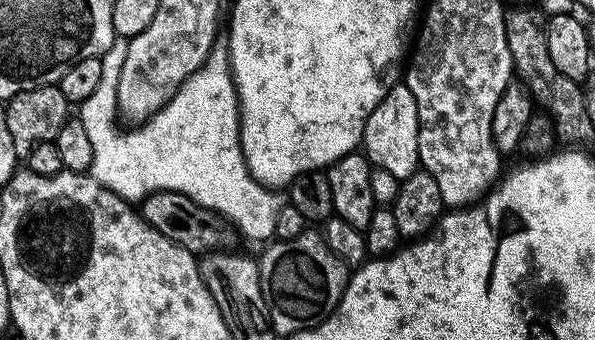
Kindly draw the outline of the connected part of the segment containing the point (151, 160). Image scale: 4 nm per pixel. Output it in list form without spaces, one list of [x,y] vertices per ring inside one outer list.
[[[222,39],[215,40],[205,63],[178,88],[174,98],[137,131],[130,131],[127,137],[117,137],[118,104],[115,83],[118,79],[119,73],[101,74],[99,86],[78,107],[78,116],[84,123],[84,131],[92,142],[94,152],[94,164],[88,170],[89,176],[131,203],[141,202],[151,193],[182,193],[190,201],[221,214],[233,224],[235,221],[242,228],[244,236],[269,242],[274,237],[276,219],[280,215],[283,202],[278,201],[277,192],[254,180],[248,171],[246,160],[242,157],[238,90],[234,87],[230,67],[229,44]]]

